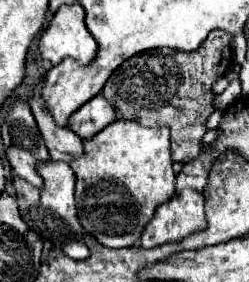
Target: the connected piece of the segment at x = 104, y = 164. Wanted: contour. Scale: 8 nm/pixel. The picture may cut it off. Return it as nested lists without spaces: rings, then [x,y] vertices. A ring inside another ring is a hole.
[[[116,120],[94,138],[82,140],[84,152],[70,162],[76,174],[76,208],[84,230],[108,248],[136,246],[156,206],[172,198],[176,174],[170,158],[168,128],[144,128]]]

